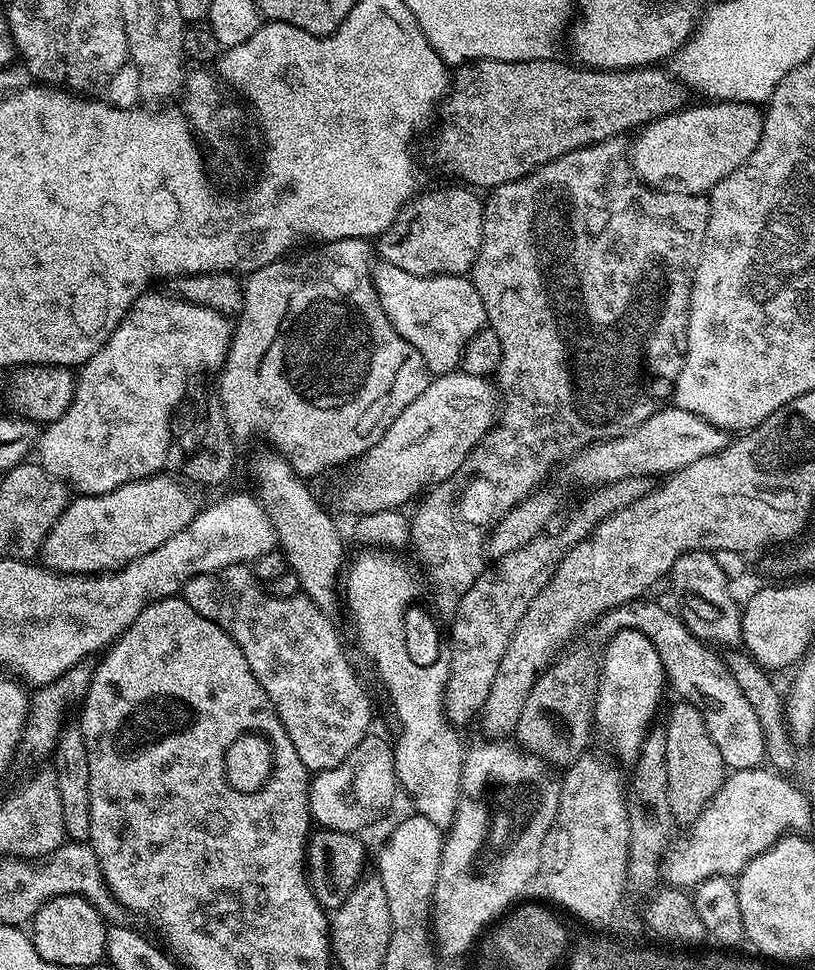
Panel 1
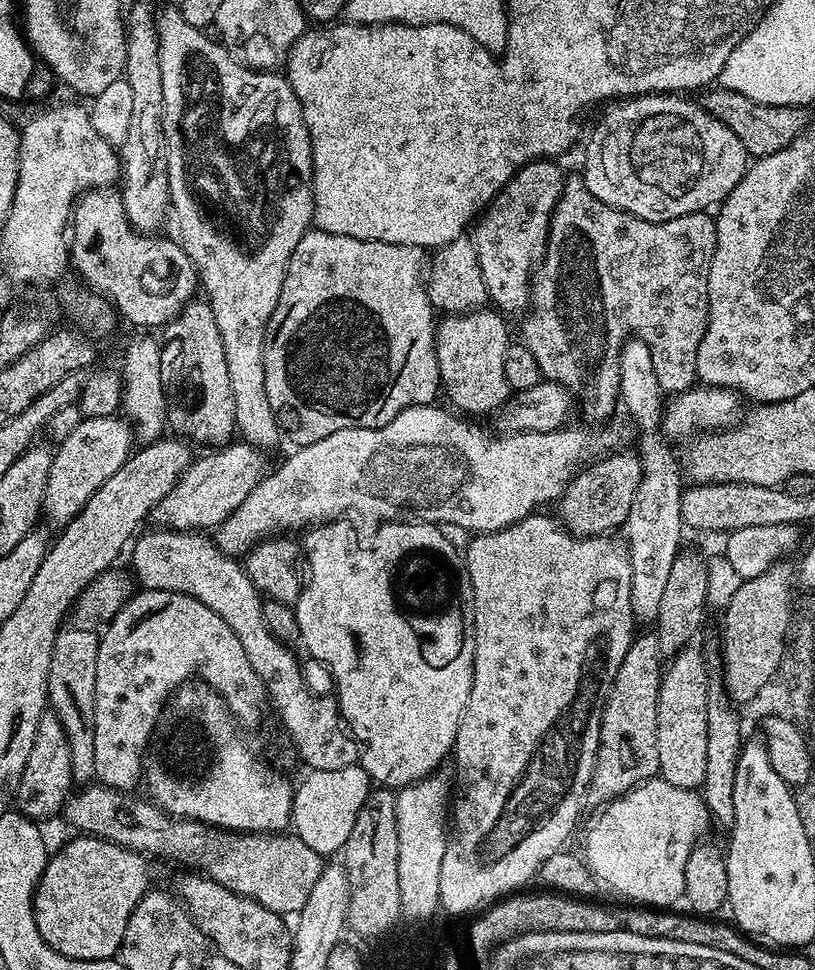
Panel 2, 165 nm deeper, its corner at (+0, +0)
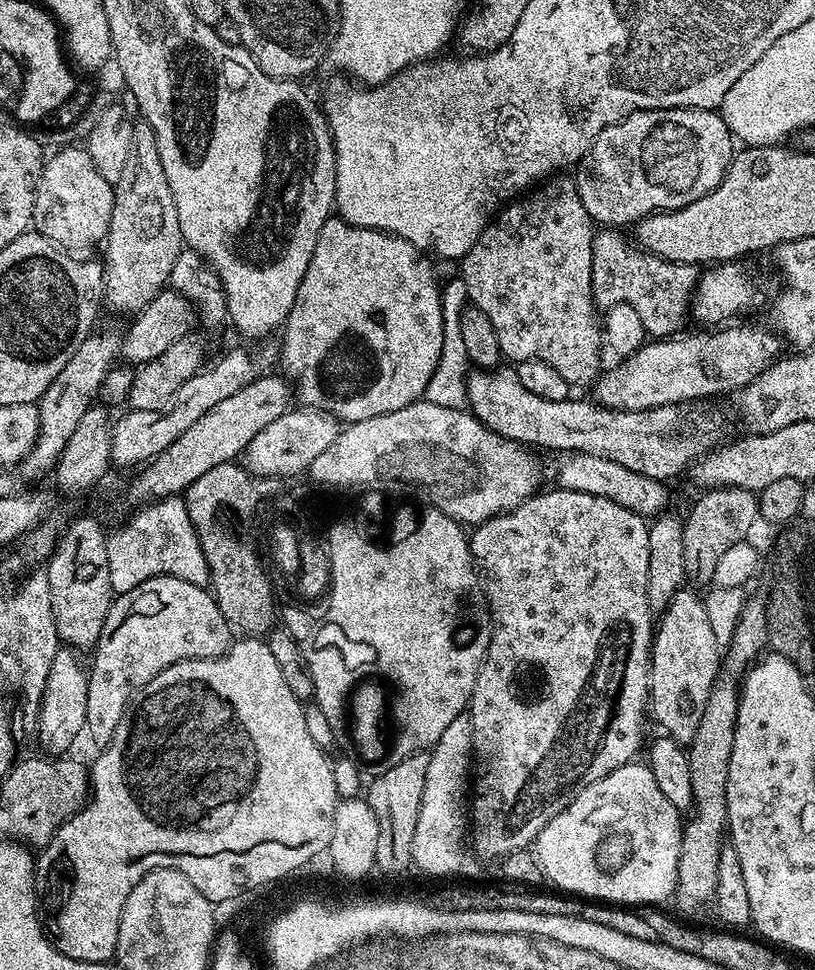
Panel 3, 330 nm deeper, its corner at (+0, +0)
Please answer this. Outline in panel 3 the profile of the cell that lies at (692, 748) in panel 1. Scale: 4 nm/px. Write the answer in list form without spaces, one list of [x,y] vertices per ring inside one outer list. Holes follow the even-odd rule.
[[[689,590],[670,598],[666,610],[659,613],[652,638],[650,661],[650,716],[660,723],[659,731],[672,736],[677,744],[687,745],[698,730],[706,698],[710,698],[720,674],[722,649],[714,642],[710,618],[706,618],[703,599]]]

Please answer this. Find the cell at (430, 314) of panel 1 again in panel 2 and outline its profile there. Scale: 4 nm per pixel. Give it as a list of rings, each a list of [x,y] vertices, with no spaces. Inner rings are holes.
[[[488,311],[448,314],[436,326],[436,357],[442,392],[448,395],[447,403],[464,414],[495,413],[503,409],[510,399],[506,369],[502,366],[510,343],[508,328],[504,325],[505,317],[499,311]]]

